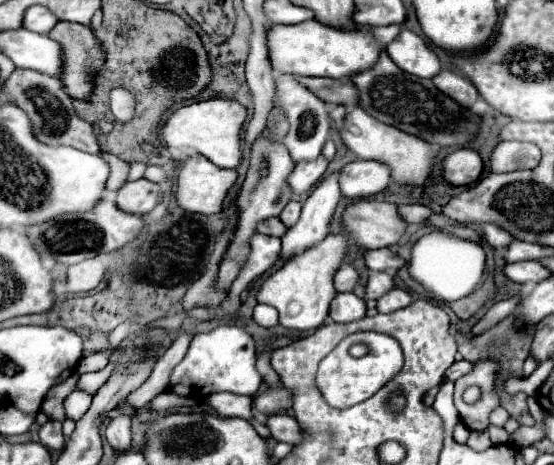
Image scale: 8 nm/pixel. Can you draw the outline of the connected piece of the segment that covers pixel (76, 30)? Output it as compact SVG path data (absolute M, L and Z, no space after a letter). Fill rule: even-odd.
M59 22L49 32L49 36L53 40L57 40L65 50L65 72L61 74L61 80L65 82L67 92L79 100L91 100L93 88L95 88L95 76L101 70L101 66L105 64L103 44L97 40L97 36L93 34L93 30L89 26L81 26L75 22Z

